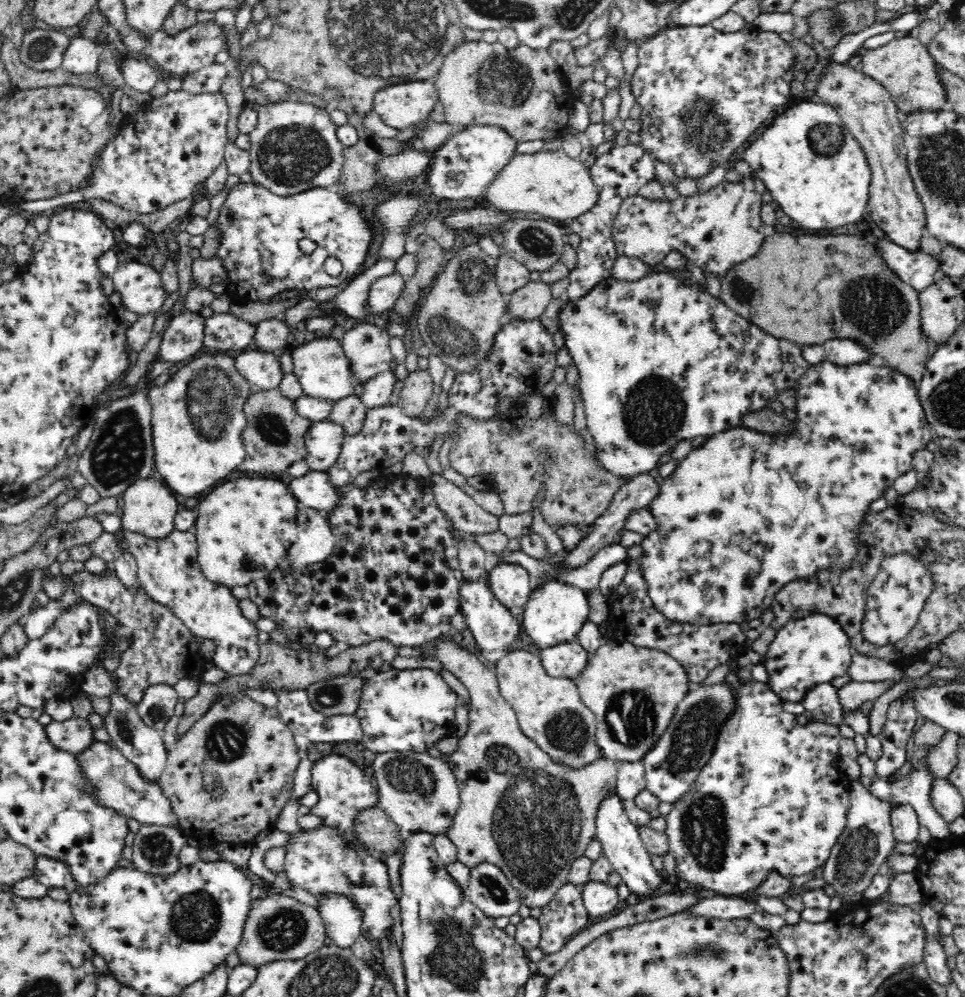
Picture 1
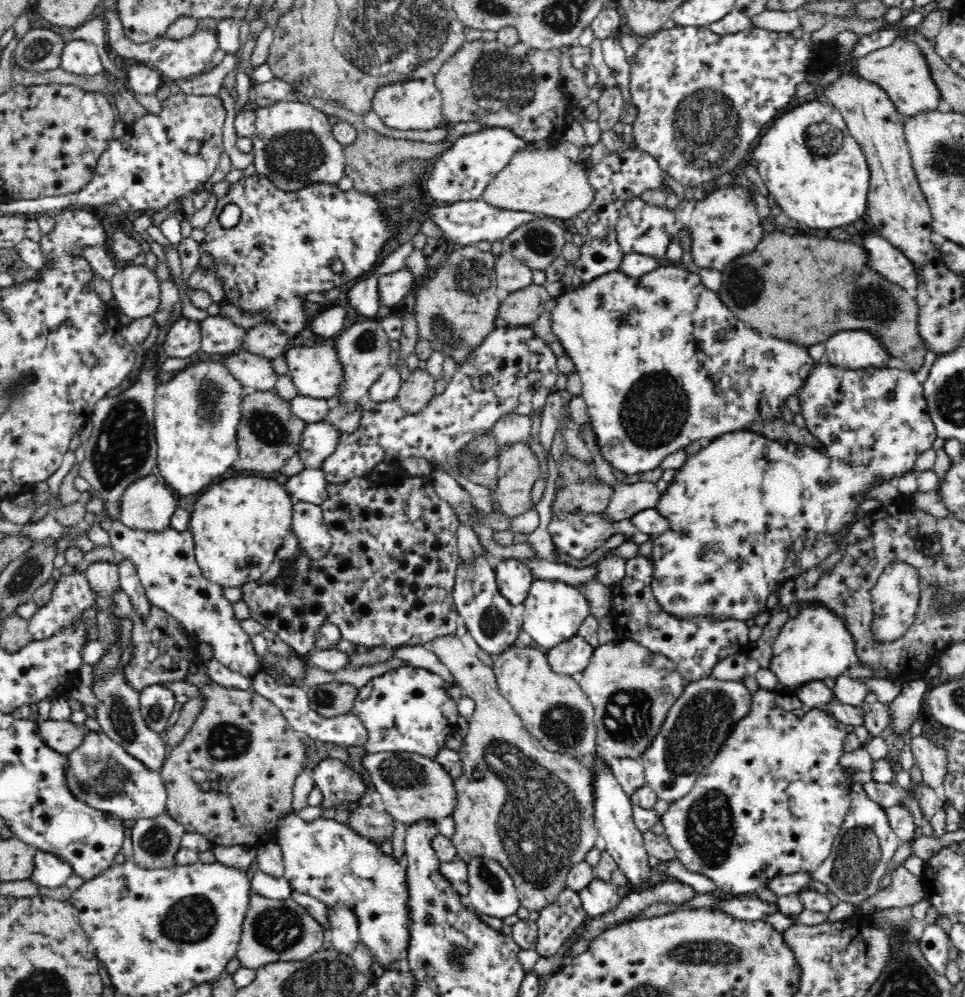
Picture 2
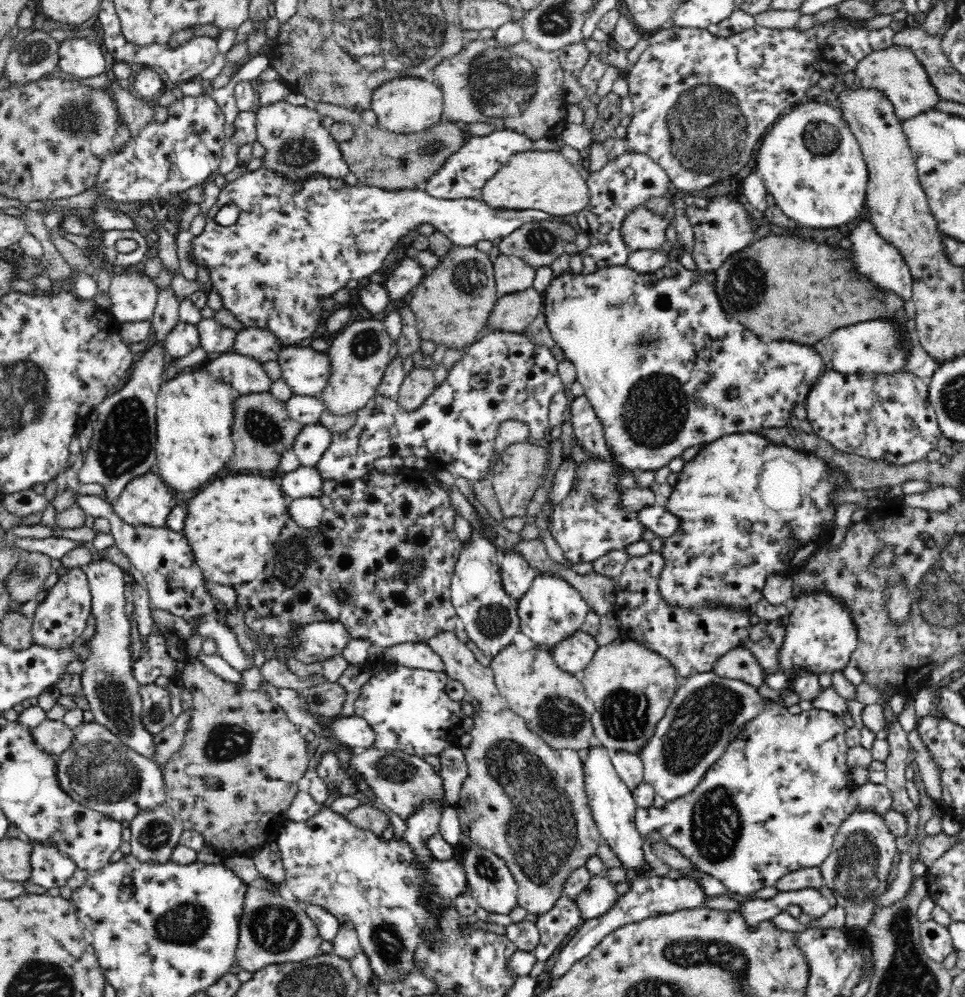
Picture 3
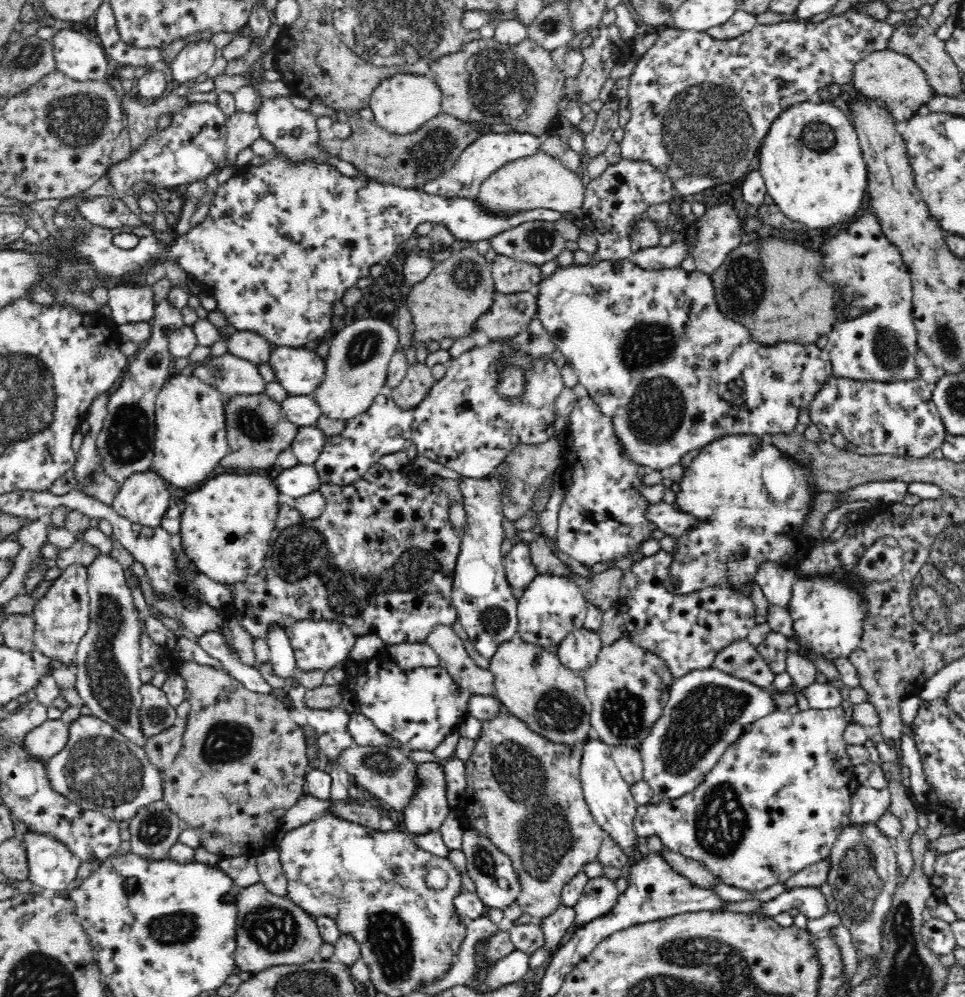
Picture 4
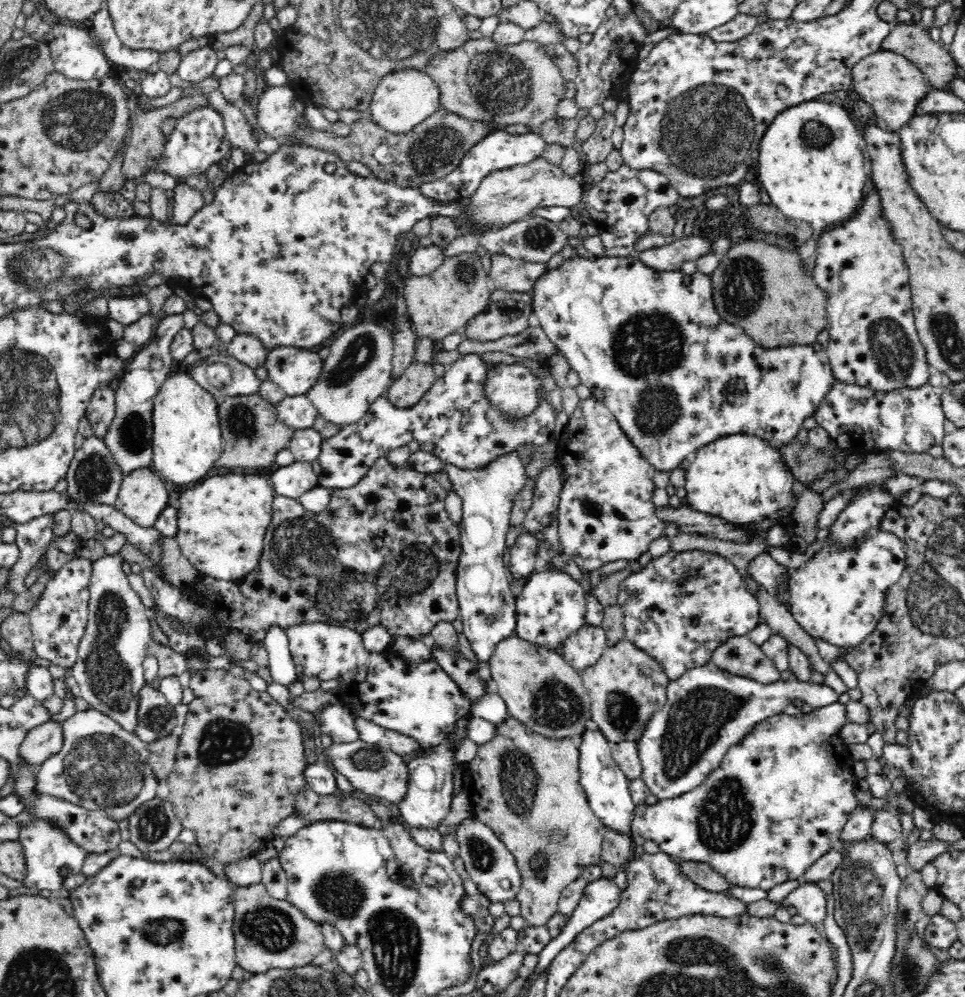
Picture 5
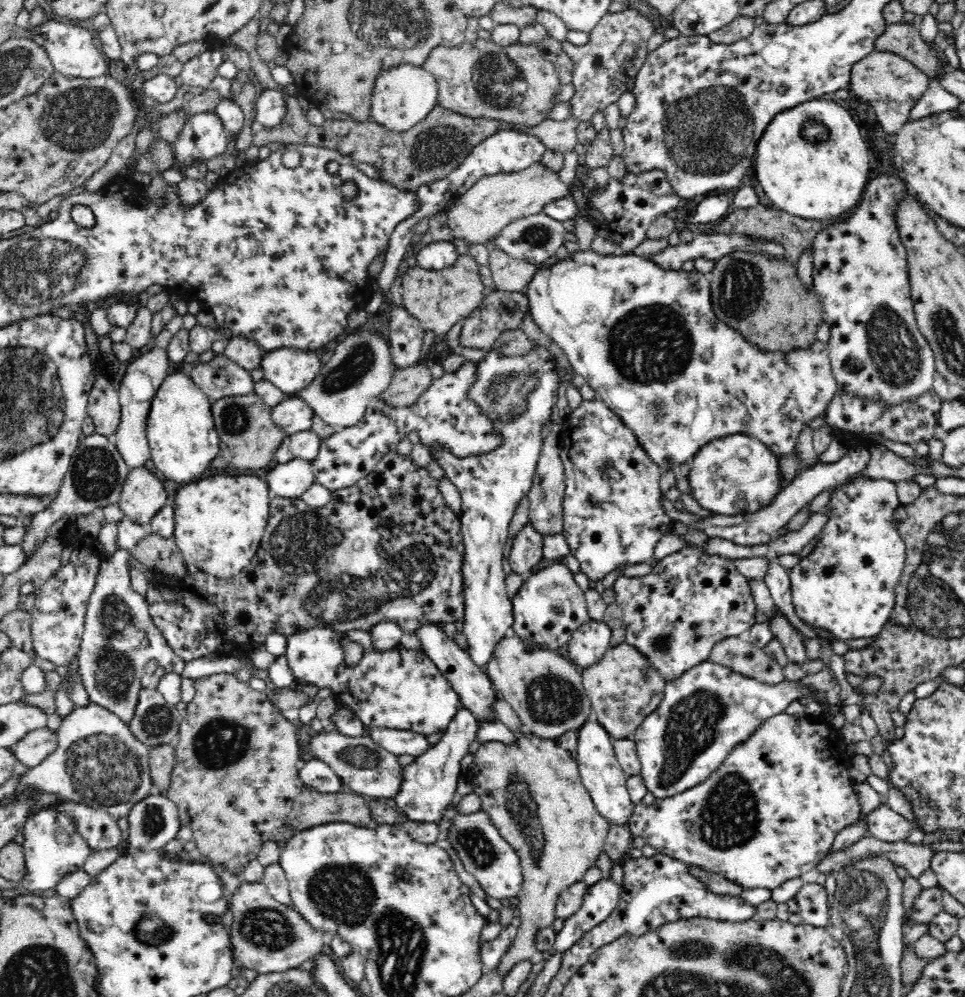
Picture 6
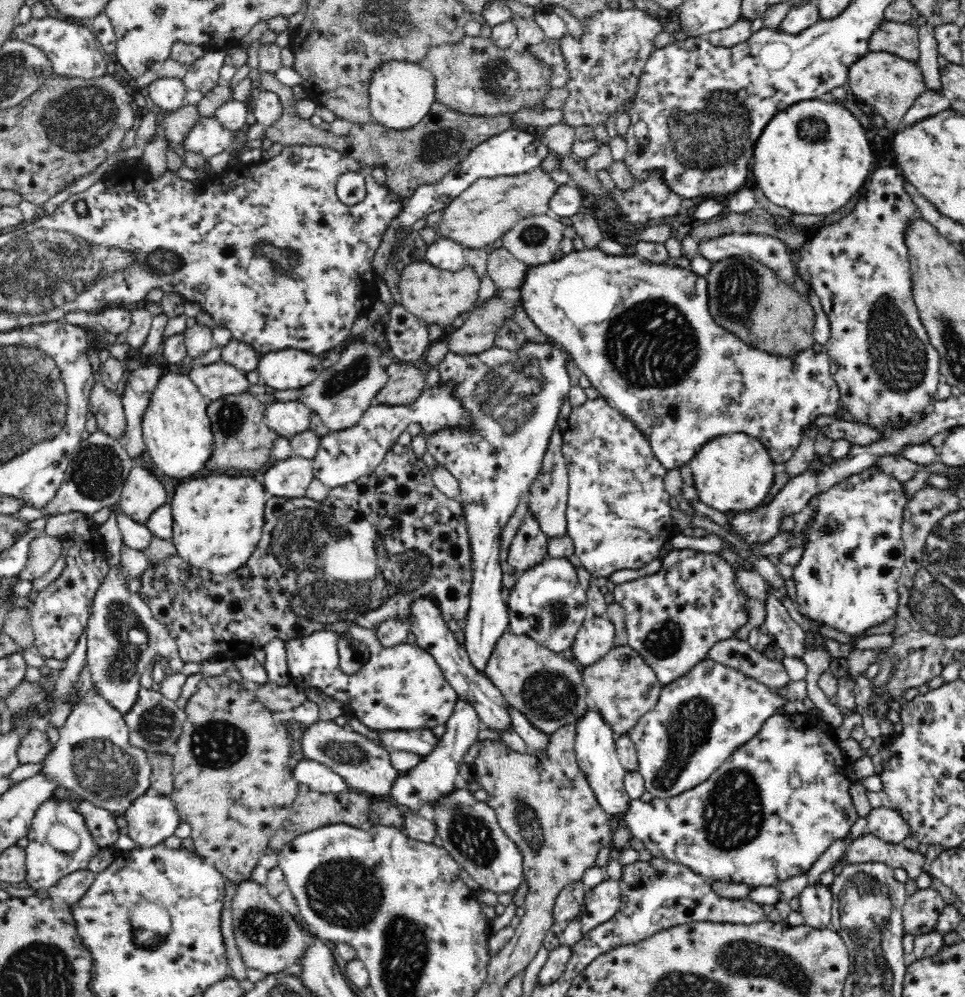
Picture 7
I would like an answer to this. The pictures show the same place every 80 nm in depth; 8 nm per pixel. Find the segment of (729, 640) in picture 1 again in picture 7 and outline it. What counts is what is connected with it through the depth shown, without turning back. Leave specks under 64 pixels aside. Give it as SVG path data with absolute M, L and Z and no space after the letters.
M692 549L670 551L663 556L655 573L610 586L615 602L625 611L627 644L644 657L664 685L674 682L675 678L702 662L718 641L736 636L735 633L749 619L747 602L750 598L739 587L733 565L718 553Z

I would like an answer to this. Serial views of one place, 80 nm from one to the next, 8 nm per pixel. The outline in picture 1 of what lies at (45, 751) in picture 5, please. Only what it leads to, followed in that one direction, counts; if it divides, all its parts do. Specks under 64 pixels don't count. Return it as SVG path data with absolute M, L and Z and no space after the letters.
M76 716L64 722L53 720L45 725L45 731L54 746L76 755L83 753L96 741L94 727L88 720Z

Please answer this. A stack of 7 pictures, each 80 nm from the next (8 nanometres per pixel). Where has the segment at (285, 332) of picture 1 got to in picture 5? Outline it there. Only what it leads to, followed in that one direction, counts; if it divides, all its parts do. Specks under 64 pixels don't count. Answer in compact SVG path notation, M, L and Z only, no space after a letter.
M237 333L230 344L227 345L227 354L232 358L257 369L265 365L270 350L264 343L250 334Z

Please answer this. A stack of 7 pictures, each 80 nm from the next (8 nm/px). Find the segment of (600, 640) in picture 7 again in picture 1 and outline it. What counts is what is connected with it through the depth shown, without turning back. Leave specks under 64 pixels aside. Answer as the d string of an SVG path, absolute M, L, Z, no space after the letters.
M578 642L558 643L540 649L540 662L552 678L573 679L585 669L589 656Z

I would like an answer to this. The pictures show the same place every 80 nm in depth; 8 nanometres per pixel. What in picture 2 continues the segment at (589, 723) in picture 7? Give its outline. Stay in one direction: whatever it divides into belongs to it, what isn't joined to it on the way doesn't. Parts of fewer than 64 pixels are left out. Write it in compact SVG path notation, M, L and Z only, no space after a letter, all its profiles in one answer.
M596 757L597 775L594 781L594 819L595 828L604 841L606 841L605 852L616 862L617 868L624 873L628 879L630 890L642 890L649 887L651 878L651 866L649 856L644 847L643 834L634 823L631 798L622 791L620 783L616 781L608 765L604 765L606 759Z

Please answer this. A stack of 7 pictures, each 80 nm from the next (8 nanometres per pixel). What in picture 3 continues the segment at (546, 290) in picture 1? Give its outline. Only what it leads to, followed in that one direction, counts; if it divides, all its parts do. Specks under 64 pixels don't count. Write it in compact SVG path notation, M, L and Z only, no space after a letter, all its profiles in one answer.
M533 286L502 296L490 313L488 331L523 332L544 310L545 293Z

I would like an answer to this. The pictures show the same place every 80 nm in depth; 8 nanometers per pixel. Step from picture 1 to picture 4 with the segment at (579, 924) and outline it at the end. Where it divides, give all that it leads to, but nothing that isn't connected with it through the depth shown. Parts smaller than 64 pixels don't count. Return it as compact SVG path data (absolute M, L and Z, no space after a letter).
M560 902L560 906L550 914L538 921L544 935L543 946L530 955L530 966L545 966L556 951L568 938L575 926L576 911L574 906L566 906Z

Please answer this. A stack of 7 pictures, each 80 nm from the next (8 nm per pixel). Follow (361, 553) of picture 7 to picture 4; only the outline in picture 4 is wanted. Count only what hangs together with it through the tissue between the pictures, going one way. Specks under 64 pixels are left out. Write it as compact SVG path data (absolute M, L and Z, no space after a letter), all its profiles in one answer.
M374 464L364 474L348 486L338 486L332 483L322 483L319 488L320 494L326 501L322 514L314 520L308 521L300 517L296 509L281 504L279 506L279 519L271 534L268 557L264 568L258 574L252 575L246 582L227 585L232 592L232 603L229 609L222 608L245 626L245 629L254 637L265 639L272 627L282 627L286 630L292 624L300 621L336 621L346 625L350 631L358 636L376 634L385 646L400 643L419 643L437 626L452 626L456 622L457 611L453 606L451 590L457 556L461 549L461 534L456 531L449 519L449 508L451 505L447 492L440 487L438 480L430 480L415 470L405 469L399 472L388 472L380 464Z

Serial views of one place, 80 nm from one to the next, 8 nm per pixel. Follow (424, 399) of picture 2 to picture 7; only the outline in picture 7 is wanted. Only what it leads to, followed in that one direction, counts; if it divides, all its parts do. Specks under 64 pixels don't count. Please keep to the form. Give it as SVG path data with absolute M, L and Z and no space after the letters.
M390 361L389 380L374 401L382 405L412 405L426 388L427 373L413 364Z

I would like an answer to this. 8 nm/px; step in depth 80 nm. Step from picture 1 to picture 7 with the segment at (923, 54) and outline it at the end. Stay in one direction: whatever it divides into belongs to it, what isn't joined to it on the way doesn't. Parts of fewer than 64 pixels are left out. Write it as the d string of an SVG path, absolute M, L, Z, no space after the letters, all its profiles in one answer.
M872 52L865 54L849 68L846 84L852 98L869 109L876 110L889 131L898 132L907 110L927 89L922 69L916 63L892 53Z

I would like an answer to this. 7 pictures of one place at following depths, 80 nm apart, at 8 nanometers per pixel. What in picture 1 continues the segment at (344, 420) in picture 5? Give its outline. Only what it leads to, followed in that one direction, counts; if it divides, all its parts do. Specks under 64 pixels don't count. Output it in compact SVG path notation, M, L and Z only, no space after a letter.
M361 323L342 337L342 349L352 365L354 377L365 383L388 371L392 361L389 332L370 323Z

